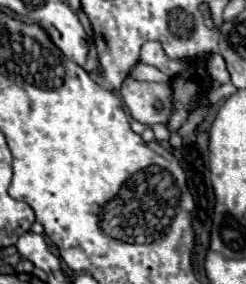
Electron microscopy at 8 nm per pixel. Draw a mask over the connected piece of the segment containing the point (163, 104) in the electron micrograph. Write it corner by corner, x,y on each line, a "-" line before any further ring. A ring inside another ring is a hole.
128,76
120,86
120,96
130,110
130,116
146,126
168,124
174,110
170,82
138,82

